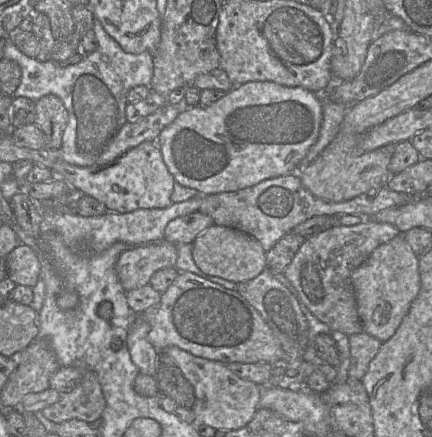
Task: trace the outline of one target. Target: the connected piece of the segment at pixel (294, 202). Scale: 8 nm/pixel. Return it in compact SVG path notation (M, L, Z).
M297 173L268 179L238 191L201 196L199 212L210 216L216 225L233 228L254 237L261 243L265 252L273 248L283 236L292 232L295 226L314 216L338 217L348 214L373 216L382 210L400 207L414 200L410 194L392 191L384 186L377 192L369 192L347 201L325 201L311 194L303 186Z

